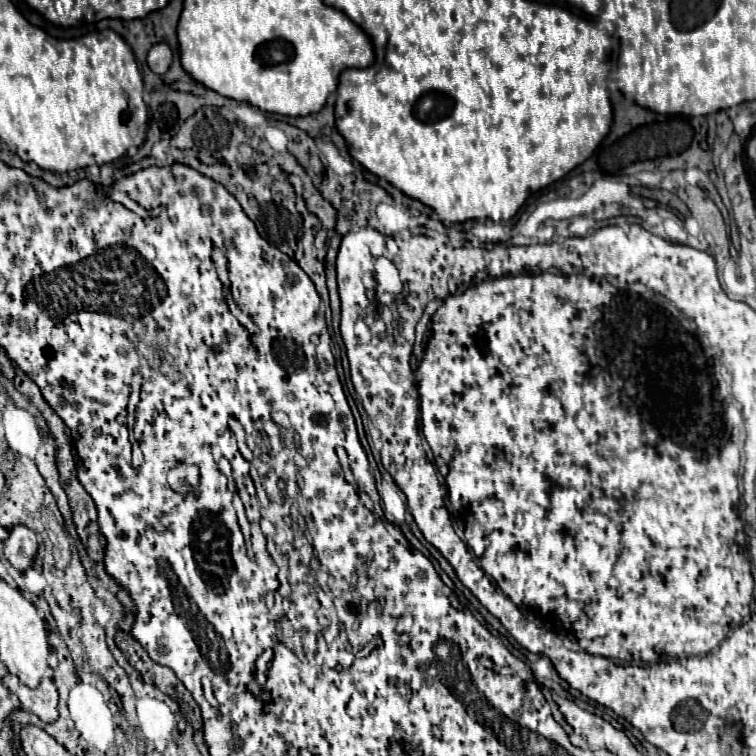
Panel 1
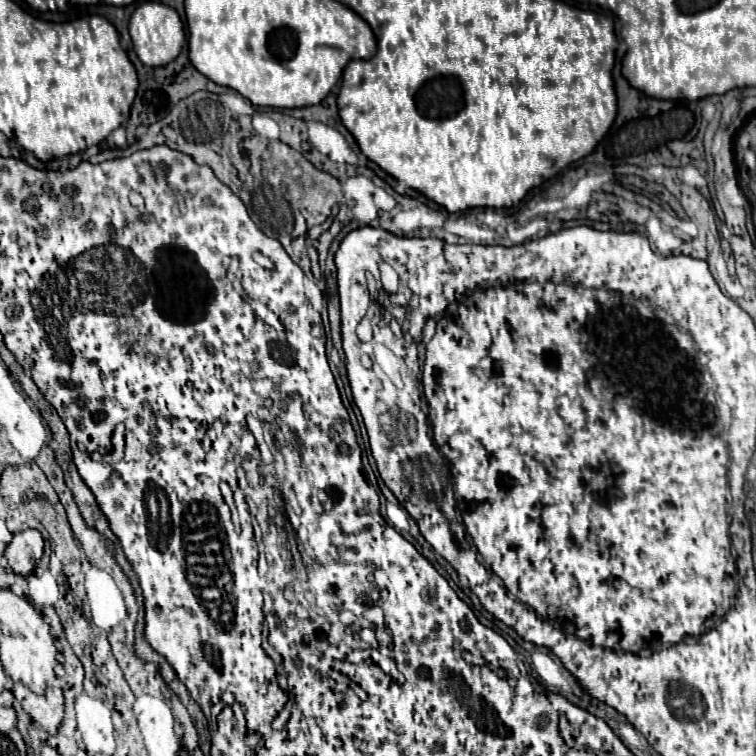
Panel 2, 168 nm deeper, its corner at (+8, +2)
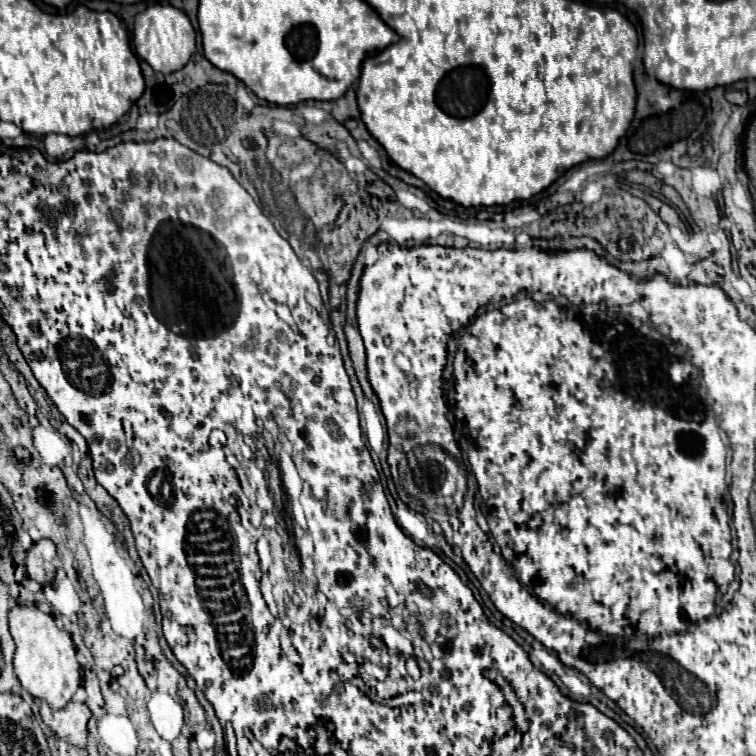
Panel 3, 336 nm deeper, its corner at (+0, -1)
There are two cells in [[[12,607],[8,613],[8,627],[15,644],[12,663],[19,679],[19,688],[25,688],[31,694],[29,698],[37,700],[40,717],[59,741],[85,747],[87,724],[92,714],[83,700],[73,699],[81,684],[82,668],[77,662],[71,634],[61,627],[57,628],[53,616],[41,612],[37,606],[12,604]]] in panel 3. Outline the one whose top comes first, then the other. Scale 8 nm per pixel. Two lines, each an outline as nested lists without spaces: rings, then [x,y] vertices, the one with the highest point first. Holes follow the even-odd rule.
[[[17,604],[8,613],[8,627],[15,644],[12,660],[19,688],[29,692],[29,698],[45,701],[52,710],[59,710],[73,699],[80,687],[82,668],[77,662],[75,645],[71,634],[57,628],[51,614],[41,612],[37,606]]]
[[[72,699],[59,710],[52,710],[45,701],[37,703],[44,724],[53,731],[59,741],[67,741],[66,743],[75,747],[87,745],[87,724],[92,714],[83,700]]]

